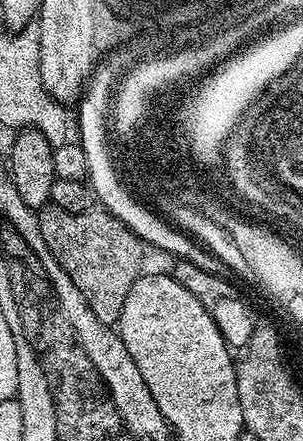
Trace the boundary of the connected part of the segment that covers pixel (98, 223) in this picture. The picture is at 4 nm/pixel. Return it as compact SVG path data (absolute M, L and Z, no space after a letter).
M48 205L38 212L38 217L41 237L45 237L49 253L53 253L61 269L65 269L69 281L77 285L89 309L93 309L93 317L107 327L115 327L121 317L121 309L125 309L125 297L129 297L129 289L133 289L145 271L143 240L128 229L122 218L102 209L76 209L73 213L65 213L65 209Z

